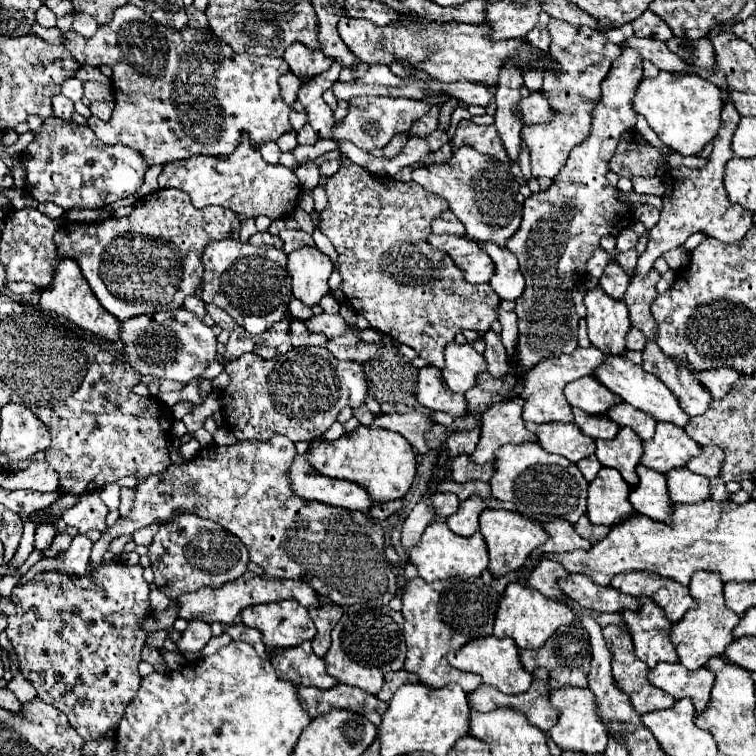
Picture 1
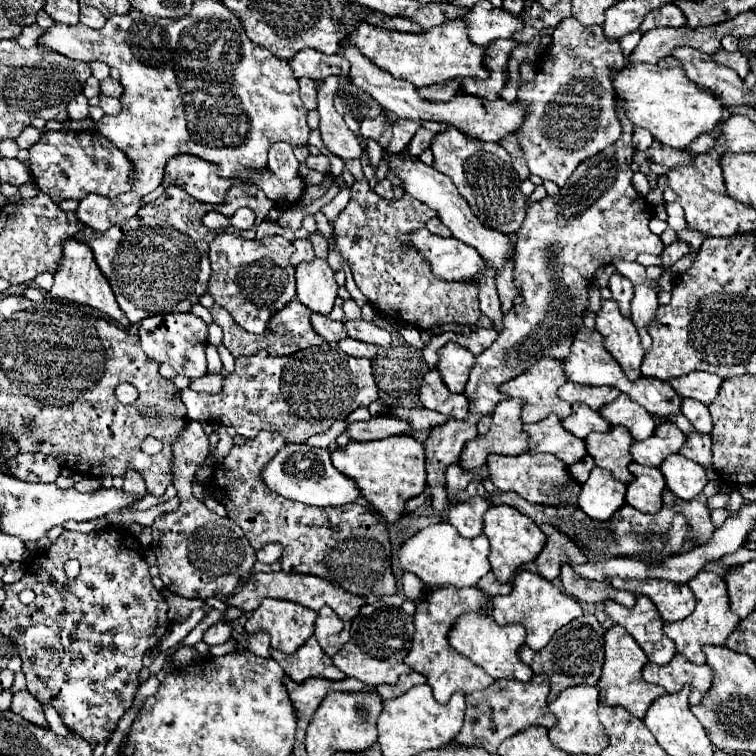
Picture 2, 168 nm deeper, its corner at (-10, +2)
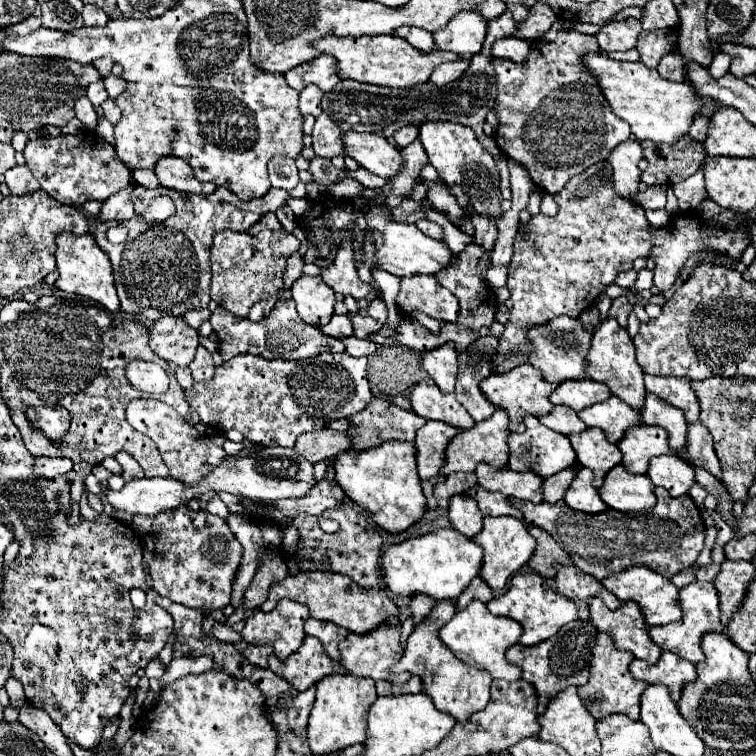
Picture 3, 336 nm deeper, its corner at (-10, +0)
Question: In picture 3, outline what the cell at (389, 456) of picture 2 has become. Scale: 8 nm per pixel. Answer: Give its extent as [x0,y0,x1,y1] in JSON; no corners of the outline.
[336,441,426,533]

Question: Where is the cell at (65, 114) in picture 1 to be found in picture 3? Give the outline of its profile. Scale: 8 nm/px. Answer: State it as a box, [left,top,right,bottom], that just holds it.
[74,97,96,129]

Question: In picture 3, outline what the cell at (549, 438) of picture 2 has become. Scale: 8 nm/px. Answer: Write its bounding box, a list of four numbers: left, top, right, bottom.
[508,415,576,479]

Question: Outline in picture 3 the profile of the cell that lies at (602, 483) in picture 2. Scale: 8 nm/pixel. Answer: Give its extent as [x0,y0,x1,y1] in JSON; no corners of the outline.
[564,467,608,513]

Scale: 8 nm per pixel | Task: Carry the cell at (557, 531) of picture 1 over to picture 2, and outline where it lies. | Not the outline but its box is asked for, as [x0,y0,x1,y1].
[536,523,588,581]

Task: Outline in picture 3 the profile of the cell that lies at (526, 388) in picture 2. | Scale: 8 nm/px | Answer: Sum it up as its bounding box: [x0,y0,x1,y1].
[480,363,556,433]

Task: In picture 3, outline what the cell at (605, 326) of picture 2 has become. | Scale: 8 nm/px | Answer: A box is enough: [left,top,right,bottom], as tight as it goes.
[586,319,646,411]

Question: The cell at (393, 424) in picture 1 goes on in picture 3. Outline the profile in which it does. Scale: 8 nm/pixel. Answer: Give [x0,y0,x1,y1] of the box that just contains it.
[294,429,350,465]

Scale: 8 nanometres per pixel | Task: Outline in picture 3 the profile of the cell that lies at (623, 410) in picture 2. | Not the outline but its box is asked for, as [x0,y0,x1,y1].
[578,397,642,443]

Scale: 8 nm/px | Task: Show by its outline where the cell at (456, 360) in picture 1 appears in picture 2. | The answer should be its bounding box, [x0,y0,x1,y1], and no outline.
[436,343,476,393]

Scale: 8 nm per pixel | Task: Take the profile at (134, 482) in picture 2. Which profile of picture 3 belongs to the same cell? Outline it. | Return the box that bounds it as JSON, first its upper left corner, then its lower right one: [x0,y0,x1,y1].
[116,451,144,481]

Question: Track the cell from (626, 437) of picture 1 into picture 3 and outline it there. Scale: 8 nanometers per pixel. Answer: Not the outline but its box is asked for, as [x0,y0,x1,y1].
[568,429,622,487]

